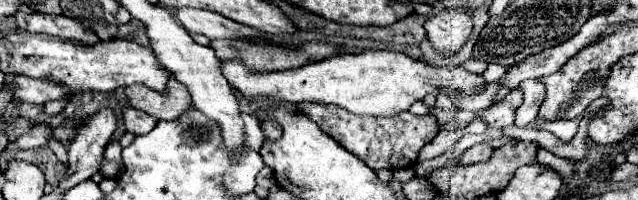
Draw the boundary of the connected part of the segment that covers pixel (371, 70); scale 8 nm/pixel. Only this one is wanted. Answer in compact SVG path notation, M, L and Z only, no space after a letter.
M362 51L344 53L324 61L314 61L288 71L252 71L244 61L220 61L222 75L228 83L248 99L270 97L278 103L332 103L346 107L356 115L382 115L390 117L406 111L414 101L424 99L428 93L446 93L456 97L462 93L476 93L486 83L482 75L468 73L464 67L432 67L420 59L412 59L398 51Z

